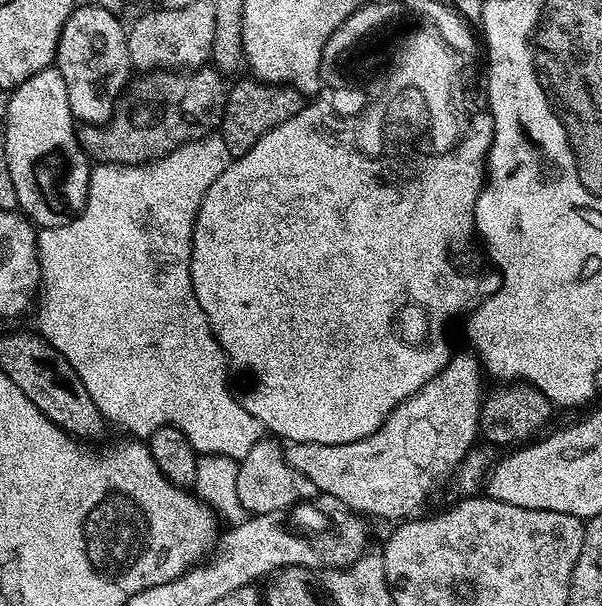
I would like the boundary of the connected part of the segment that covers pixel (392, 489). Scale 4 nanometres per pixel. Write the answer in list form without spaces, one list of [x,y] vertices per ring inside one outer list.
[[[455,351],[449,362],[444,366],[444,370],[440,370],[440,374],[436,374],[436,378],[432,378],[420,390],[416,390],[416,394],[409,396],[400,406],[396,406],[396,410],[392,410],[392,414],[380,427],[372,434],[368,434],[368,438],[360,438],[356,442],[348,442],[347,444],[291,444],[285,445],[286,460],[296,470],[300,470],[300,474],[304,474],[308,478],[308,482],[314,484],[315,489],[321,494],[332,494],[332,498],[340,498],[340,502],[344,502],[349,508],[353,508],[355,512],[363,514],[365,517],[379,516],[382,520],[401,521],[403,518],[410,518],[415,515],[414,512],[426,499],[430,496],[430,491],[434,488],[437,480],[442,480],[446,475],[453,473],[461,464],[462,459],[466,457],[476,444],[474,439],[480,436],[480,417],[482,414],[482,401],[484,399],[484,391],[482,392],[482,380],[484,381],[484,369],[478,357],[473,351],[466,352]]]

